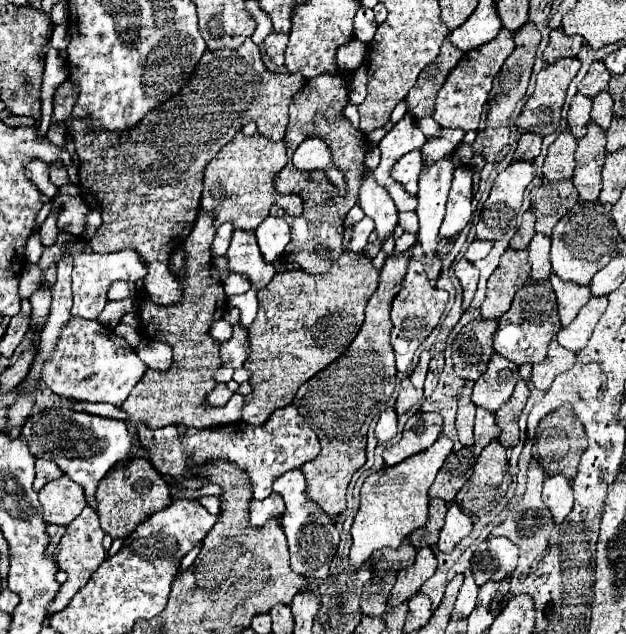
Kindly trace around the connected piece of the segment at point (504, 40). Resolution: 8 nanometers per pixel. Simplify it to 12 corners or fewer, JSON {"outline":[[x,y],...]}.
{"outline":[[495,40],[463,54],[437,92],[441,128],[479,130],[491,82],[515,48]]}

